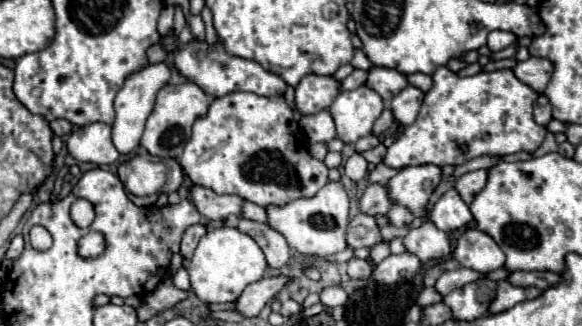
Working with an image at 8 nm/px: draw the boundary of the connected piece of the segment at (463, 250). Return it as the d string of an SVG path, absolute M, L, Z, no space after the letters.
M466 229L458 237L452 255L462 267L480 273L490 273L494 269L500 269L506 261L506 255L496 245L496 241L488 233L478 229Z

